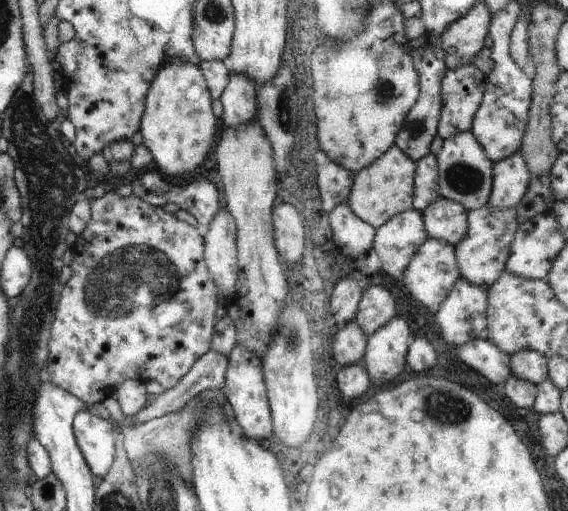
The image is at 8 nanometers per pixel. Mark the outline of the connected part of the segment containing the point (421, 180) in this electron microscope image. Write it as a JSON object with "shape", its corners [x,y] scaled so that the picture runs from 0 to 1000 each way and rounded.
{"shape":[[[757,297],[741,313],[734,313],[725,407],[743,417],[759,395],[775,386],[769,342],[771,317],[766,301]]]}

